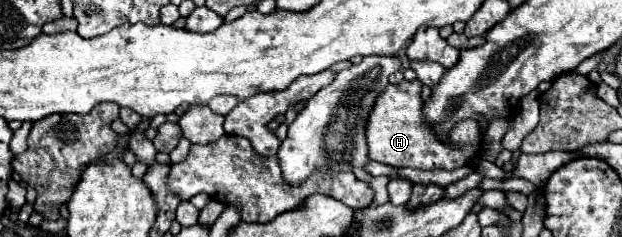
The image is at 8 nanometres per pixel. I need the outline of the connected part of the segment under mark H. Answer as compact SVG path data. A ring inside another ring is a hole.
M401 81L397 85L387 85L385 91L377 97L373 111L369 113L369 123L365 125L365 137L369 147L369 159L393 165L393 167L413 167L413 169L457 169L465 165L465 161L475 159L479 155L481 133L475 121L465 119L457 123L451 131L451 141L459 143L461 149L443 147L431 127L423 121L423 99L421 99L421 81Z

